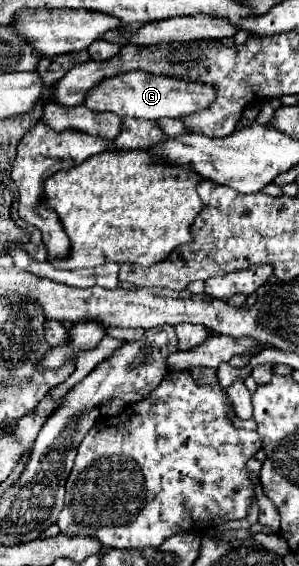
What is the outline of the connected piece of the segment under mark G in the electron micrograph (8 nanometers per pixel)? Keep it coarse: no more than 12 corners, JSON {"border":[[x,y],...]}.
{"border":[[141,70],[107,78],[85,106],[131,118],[209,108],[213,84]]}

